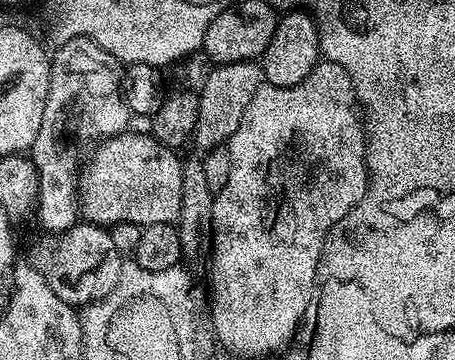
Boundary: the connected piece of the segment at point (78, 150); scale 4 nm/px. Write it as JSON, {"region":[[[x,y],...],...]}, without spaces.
{"region":[[[87,36],[59,44],[55,52],[58,53],[53,53],[50,62],[44,122],[40,122],[40,134],[36,134],[36,142],[28,153],[38,175],[38,220],[50,234],[73,229],[80,220],[80,173],[88,150],[127,131],[132,121],[132,113],[122,96],[124,68],[115,56]]]}

